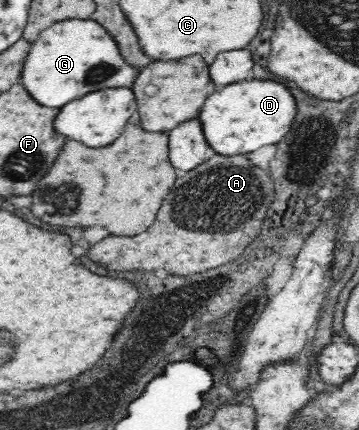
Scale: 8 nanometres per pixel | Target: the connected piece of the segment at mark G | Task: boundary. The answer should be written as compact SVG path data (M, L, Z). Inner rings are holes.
M62 20L40 32L40 38L32 43L24 57L20 84L29 95L42 106L62 108L65 104L82 98L89 92L96 92L110 86L133 86L136 72L124 62L112 37L97 22L90 20Z

